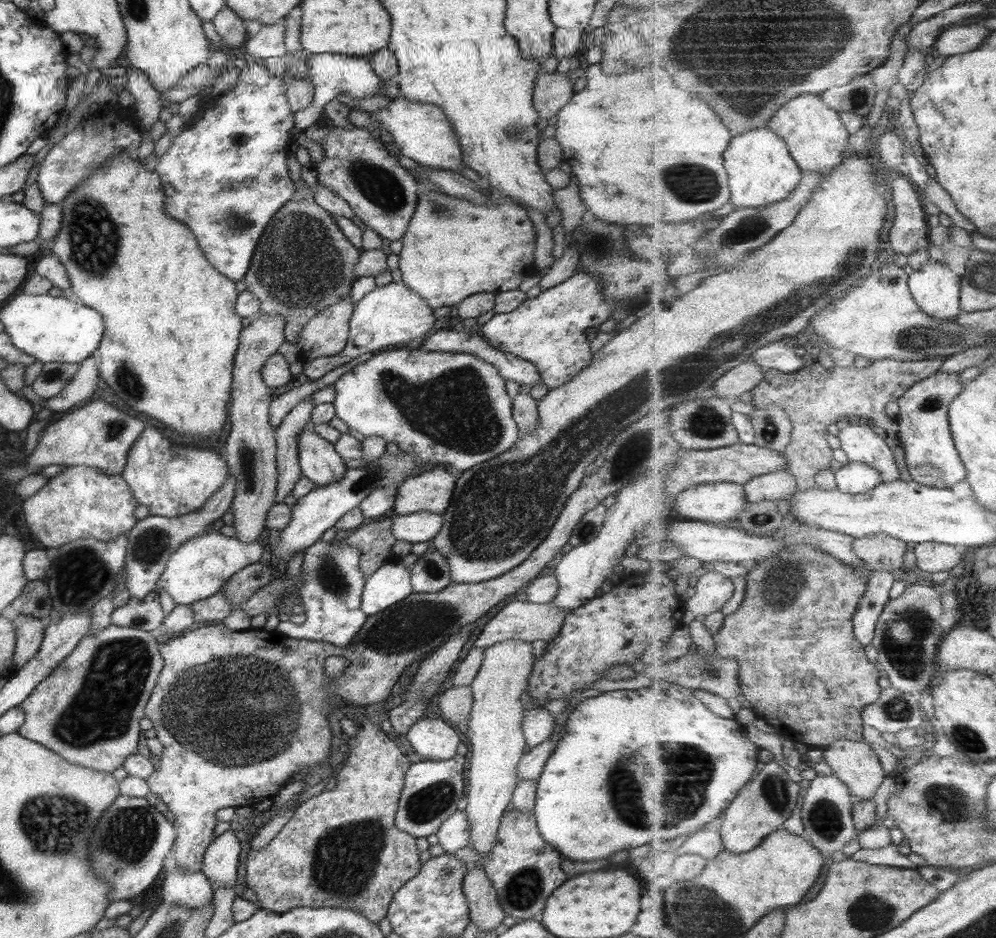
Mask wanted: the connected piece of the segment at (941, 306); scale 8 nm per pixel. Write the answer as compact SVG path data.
M930 259L919 270L913 270L910 274L908 285L914 299L917 300L917 304L920 304L920 307L929 316L935 316L943 321L949 318L956 318L956 316L963 312L960 303L961 276L953 272L945 262Z

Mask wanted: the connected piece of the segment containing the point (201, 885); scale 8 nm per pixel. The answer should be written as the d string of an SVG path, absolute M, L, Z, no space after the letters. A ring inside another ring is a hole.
M181 867L166 873L161 888L163 904L196 909L211 901L210 882L201 871L186 871Z

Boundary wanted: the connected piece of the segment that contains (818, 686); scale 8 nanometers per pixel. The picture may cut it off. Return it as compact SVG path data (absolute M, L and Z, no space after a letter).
M791 540L789 546L783 549L778 555L765 559L757 564L755 562L749 565L749 574L746 579L746 595L742 605L733 613L726 616L724 626L714 635L716 652L721 657L727 657L739 661L740 673L739 680L742 688L744 701L750 705L756 716L763 719L775 731L779 732L785 738L808 745L809 747L827 748L837 739L865 741L863 738L863 726L865 725L862 712L870 704L876 703L881 696L882 689L879 686L879 678L883 675L878 664L867 660L865 646L860 640L856 639L854 632L854 618L857 615L857 609L861 599L867 593L868 582L863 578L855 576L855 569L850 565L845 565L834 556L819 550L816 546L807 542Z

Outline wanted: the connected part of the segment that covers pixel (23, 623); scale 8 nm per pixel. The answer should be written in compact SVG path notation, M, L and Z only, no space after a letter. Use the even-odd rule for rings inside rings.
M18 615L11 624L15 629L12 662L16 668L21 668L37 655L43 639L44 627L39 619L23 615Z

